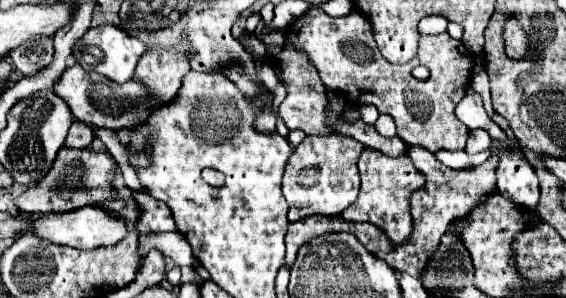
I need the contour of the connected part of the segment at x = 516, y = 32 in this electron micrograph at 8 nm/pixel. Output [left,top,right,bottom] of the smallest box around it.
[504,16,528,60]

